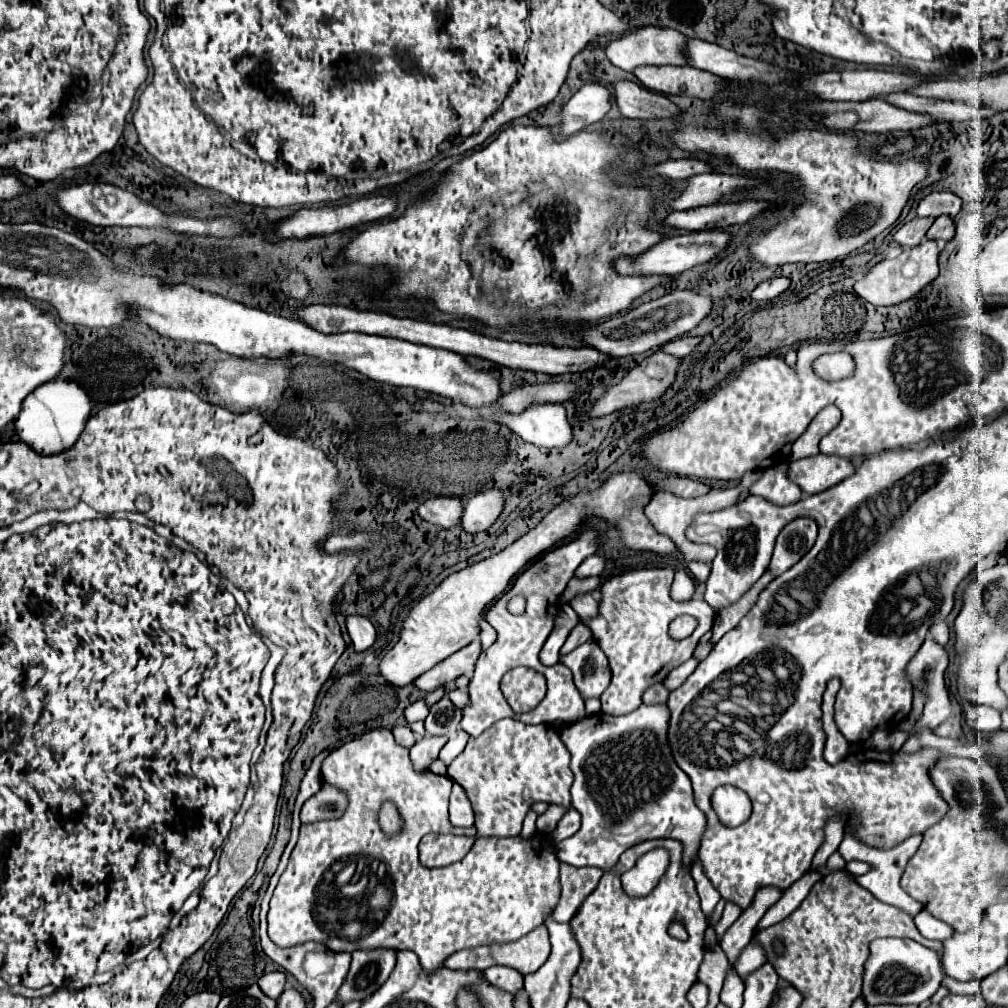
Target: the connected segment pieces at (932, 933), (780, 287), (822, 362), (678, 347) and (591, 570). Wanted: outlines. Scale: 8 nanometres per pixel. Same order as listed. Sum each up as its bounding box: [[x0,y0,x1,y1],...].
[[915,910,955,940],[751,278,791,300],[815,352,855,380],[661,336,703,358],[575,556,605,578]]

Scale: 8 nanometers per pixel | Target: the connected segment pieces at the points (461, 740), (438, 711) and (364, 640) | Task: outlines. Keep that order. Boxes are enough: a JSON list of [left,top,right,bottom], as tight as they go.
[[439,730,469,766],[425,694,461,736],[347,616,375,652]]

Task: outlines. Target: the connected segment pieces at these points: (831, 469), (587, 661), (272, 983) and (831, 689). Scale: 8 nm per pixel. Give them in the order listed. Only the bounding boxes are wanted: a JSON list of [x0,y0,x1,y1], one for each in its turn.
[[787,454,855,494],[563,638,611,698],[257,972,285,998],[823,678,849,764]]

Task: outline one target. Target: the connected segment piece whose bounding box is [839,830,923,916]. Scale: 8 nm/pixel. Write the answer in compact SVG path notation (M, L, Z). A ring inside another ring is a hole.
M845 830L845 838L843 838L841 846L839 846L839 854L841 854L847 862L851 862L851 860L869 862L869 864L873 866L873 870L871 870L869 874L865 874L865 876L859 876L857 882L859 882L863 888L867 888L875 898L879 898L881 902L899 906L901 910L905 910L905 912L909 912L911 916L915 916L923 906L919 906L919 902L917 902L915 898L911 898L911 896L901 888L899 880L901 880L901 874L905 872L905 866L907 866L909 858L917 852L919 844L921 844L921 836L917 834L917 836L909 836L907 840L903 840L901 846L895 846L895 848L891 848L891 850L877 850L877 848L865 846L861 840L857 840L851 832Z

